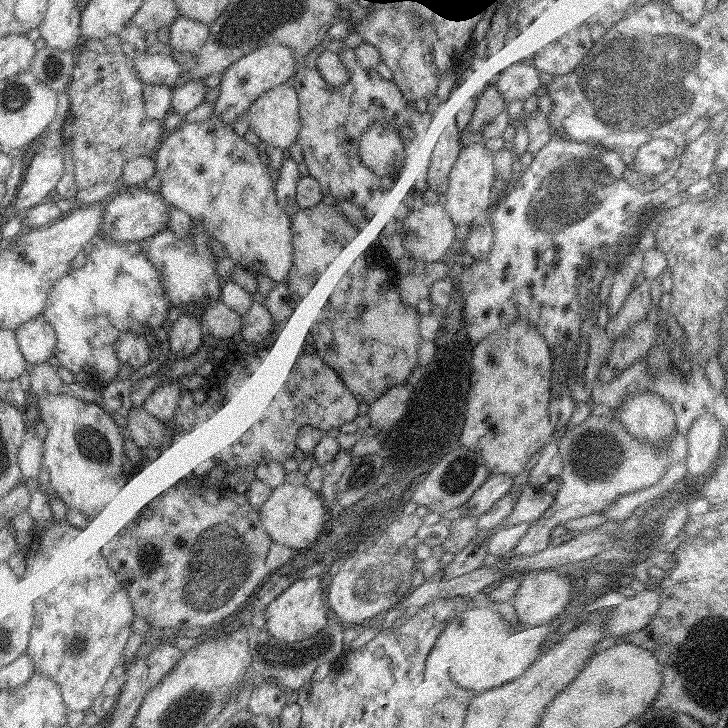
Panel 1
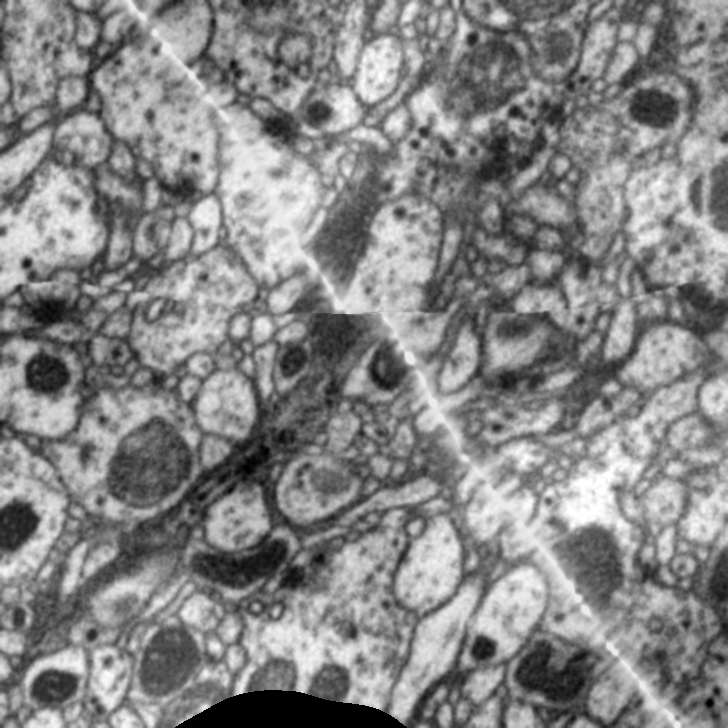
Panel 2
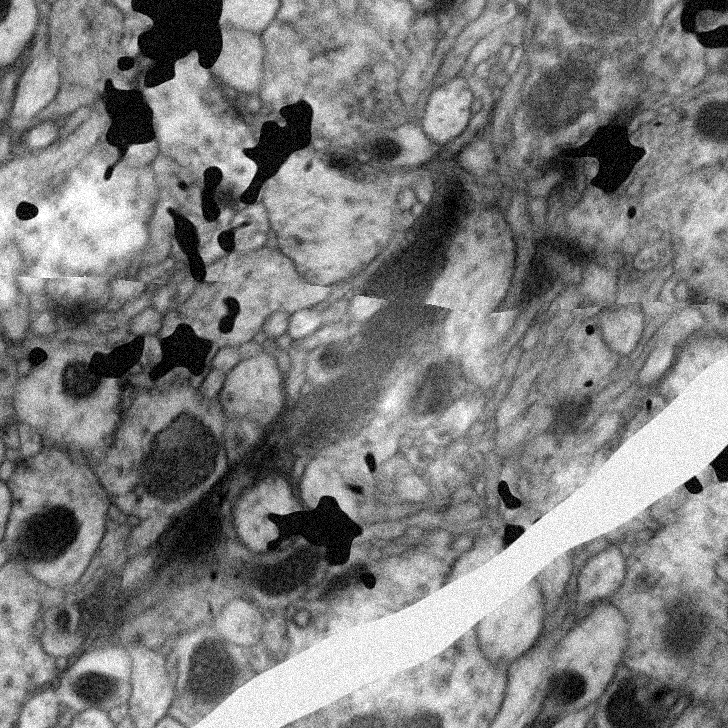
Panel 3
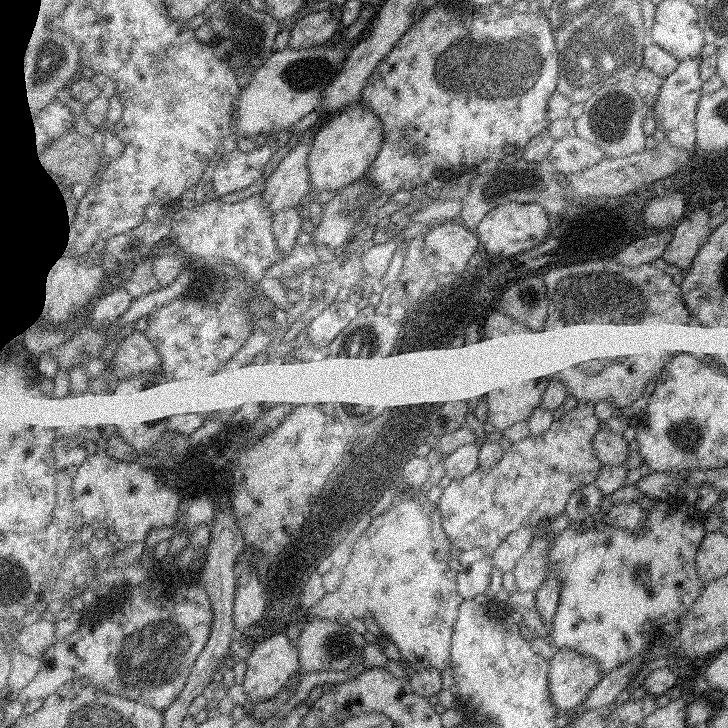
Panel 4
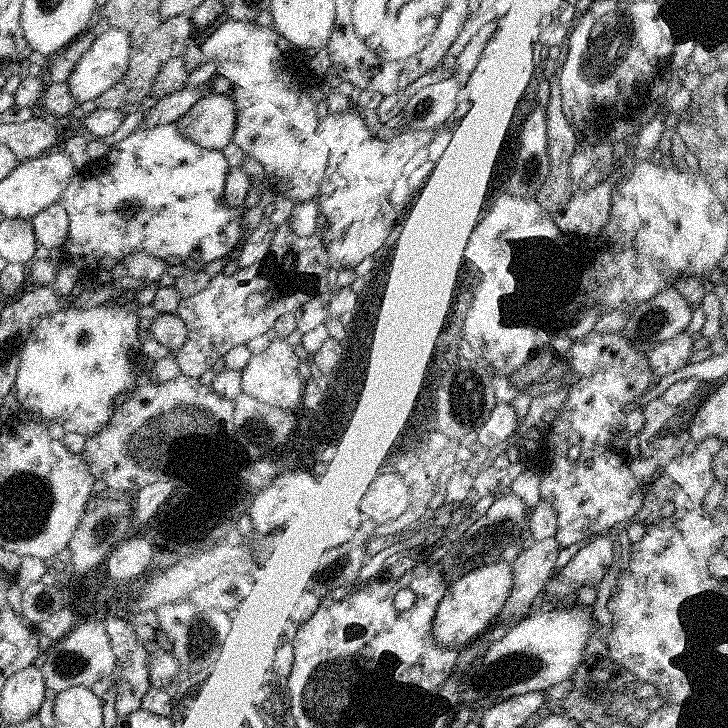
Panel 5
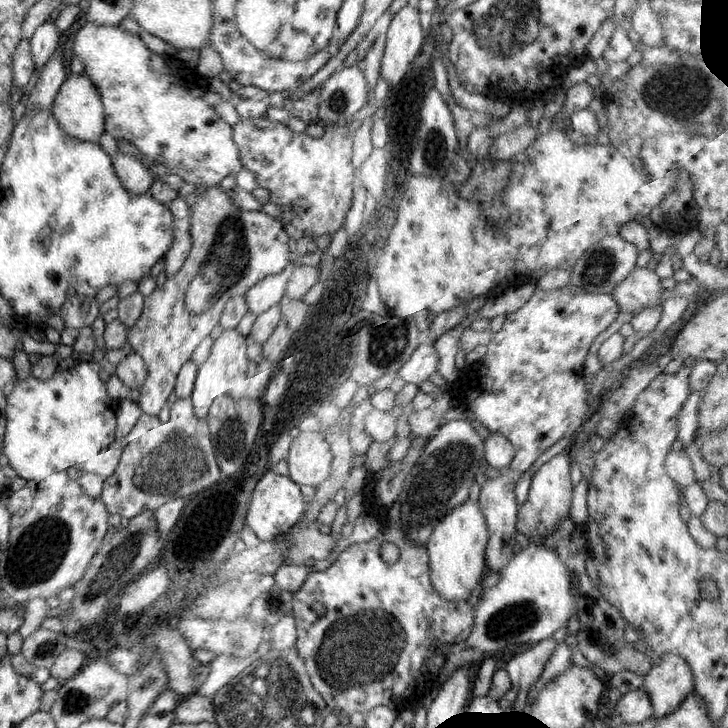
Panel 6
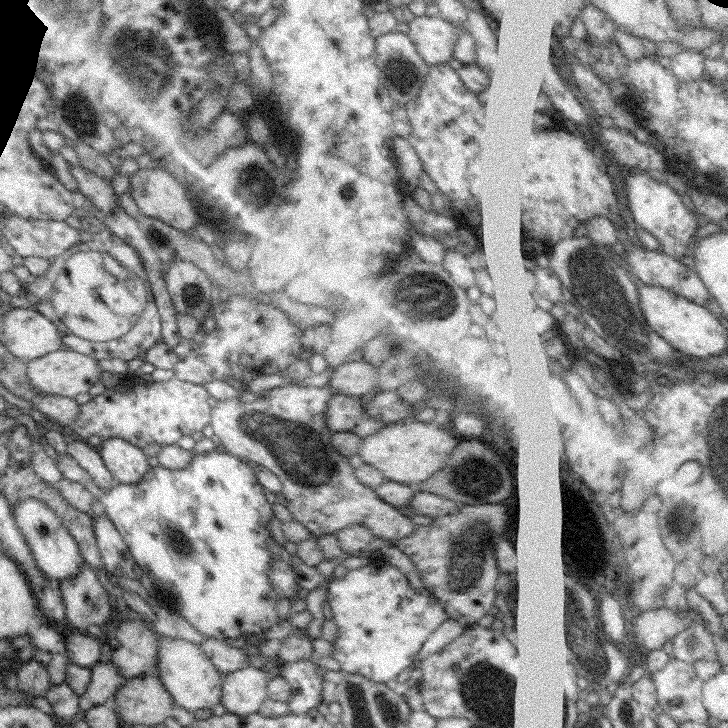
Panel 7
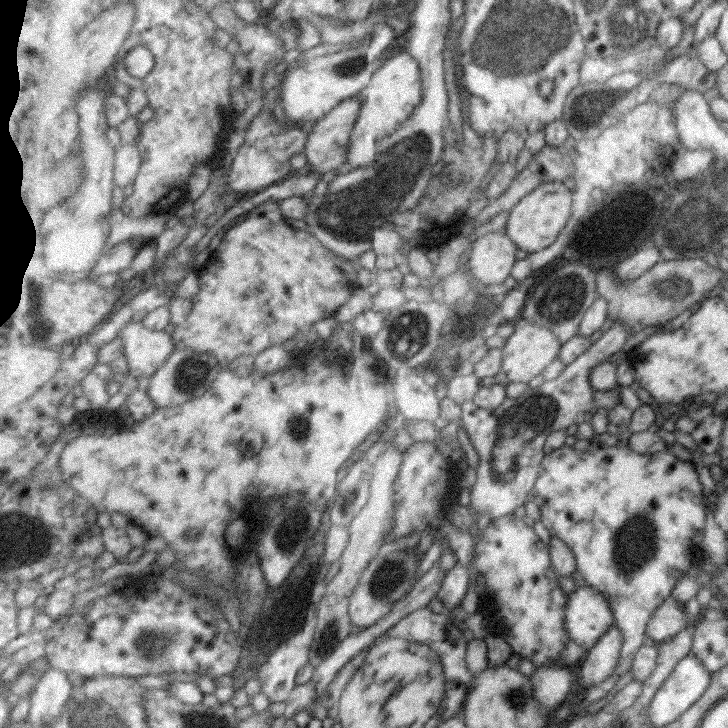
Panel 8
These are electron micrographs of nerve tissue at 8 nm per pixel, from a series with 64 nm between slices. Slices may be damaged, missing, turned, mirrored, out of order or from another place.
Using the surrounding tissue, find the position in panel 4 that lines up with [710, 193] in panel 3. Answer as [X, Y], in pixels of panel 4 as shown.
[13, 504]

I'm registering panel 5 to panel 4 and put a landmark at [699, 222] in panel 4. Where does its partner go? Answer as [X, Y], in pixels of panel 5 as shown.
[88, 547]

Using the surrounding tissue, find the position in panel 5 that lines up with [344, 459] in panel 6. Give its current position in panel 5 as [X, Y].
[416, 506]

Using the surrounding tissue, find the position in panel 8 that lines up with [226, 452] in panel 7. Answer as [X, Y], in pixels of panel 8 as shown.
[536, 486]

